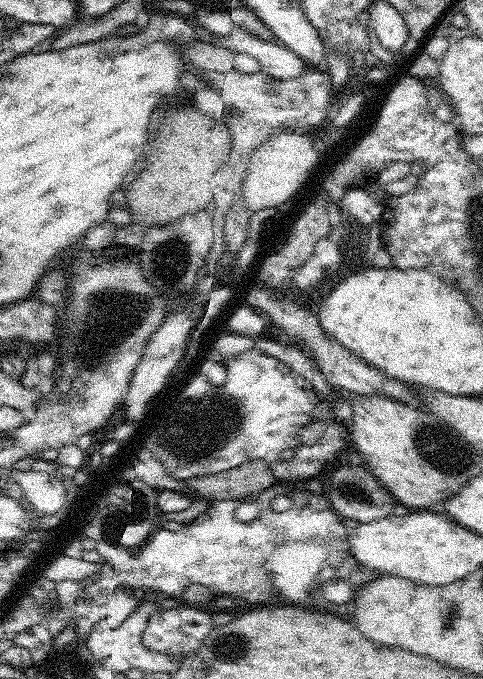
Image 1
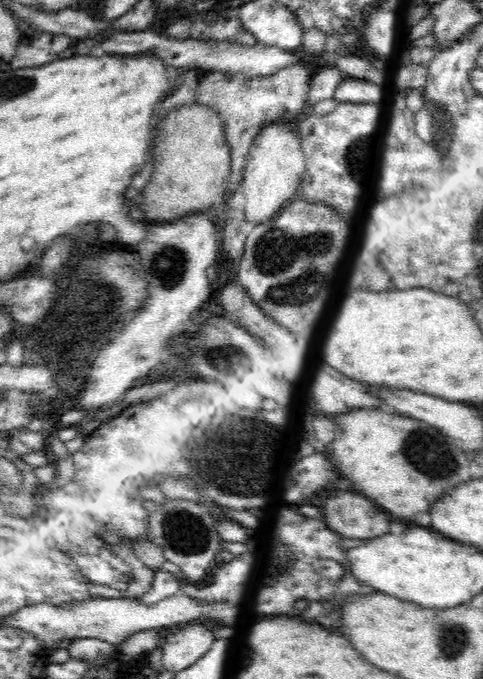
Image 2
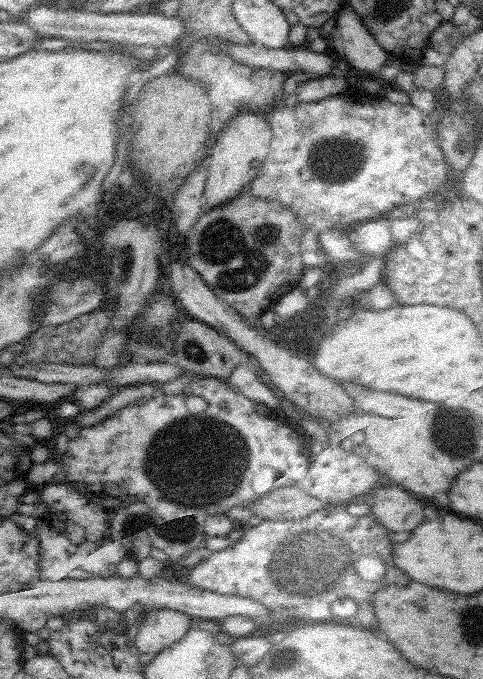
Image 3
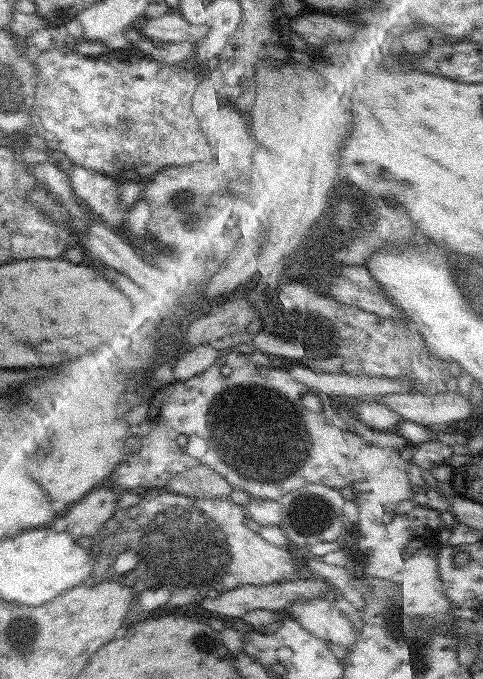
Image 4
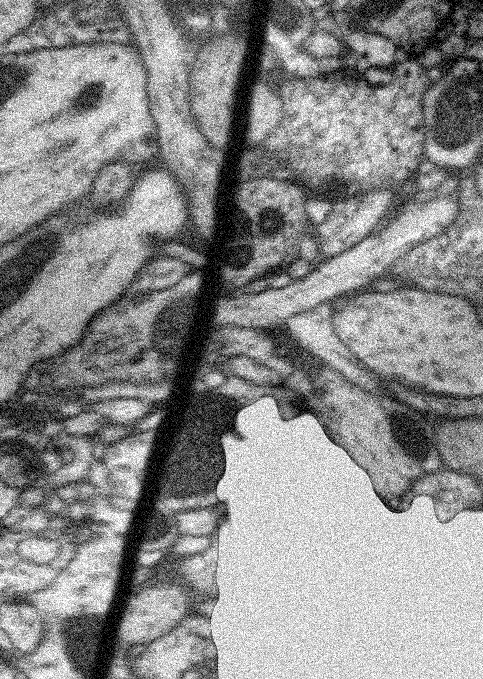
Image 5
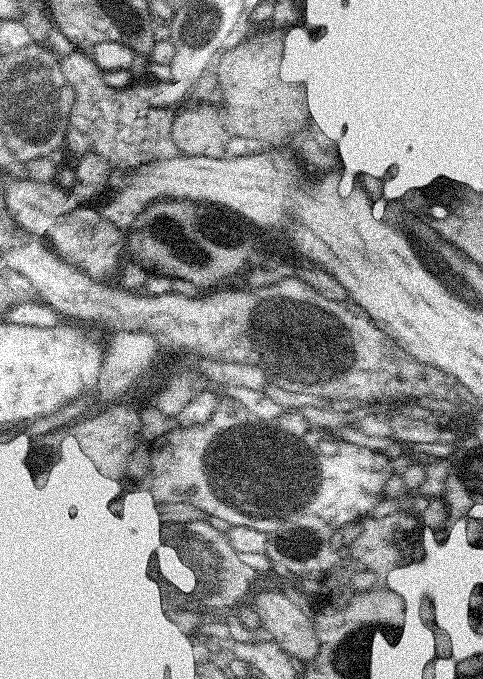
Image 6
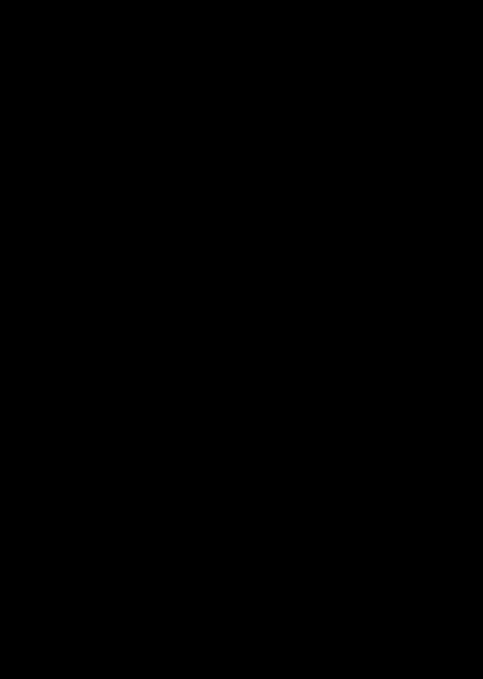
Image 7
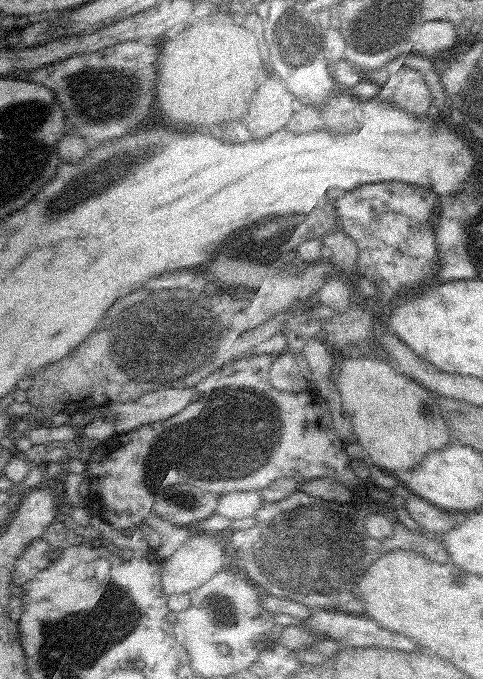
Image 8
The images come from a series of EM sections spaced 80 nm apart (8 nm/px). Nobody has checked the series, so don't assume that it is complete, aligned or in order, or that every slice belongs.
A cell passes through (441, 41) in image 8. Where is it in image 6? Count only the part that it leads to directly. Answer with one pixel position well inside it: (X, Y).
(113, 56)

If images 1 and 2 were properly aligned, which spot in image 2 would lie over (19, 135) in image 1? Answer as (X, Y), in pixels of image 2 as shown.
(27, 137)

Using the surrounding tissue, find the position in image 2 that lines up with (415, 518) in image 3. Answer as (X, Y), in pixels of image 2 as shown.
(386, 527)

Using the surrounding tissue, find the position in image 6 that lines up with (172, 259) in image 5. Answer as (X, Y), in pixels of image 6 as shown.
(327, 275)

